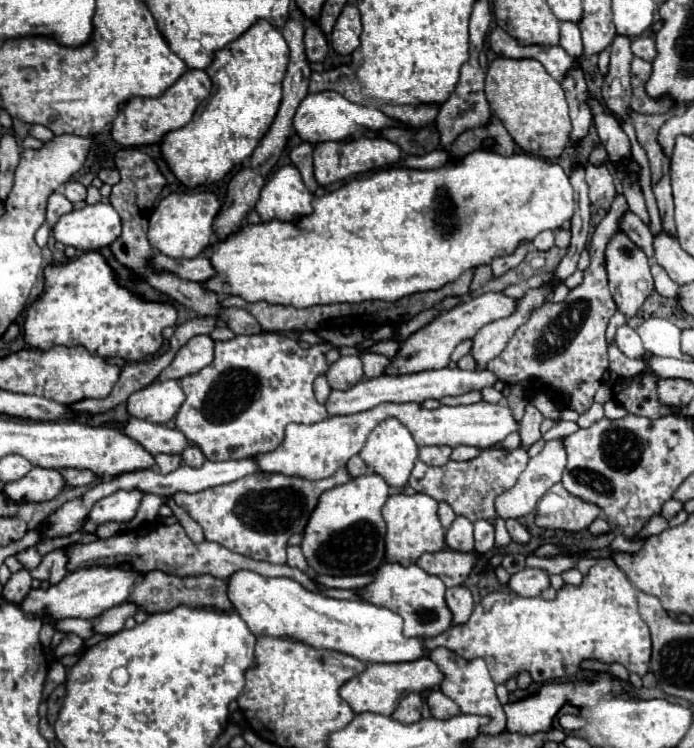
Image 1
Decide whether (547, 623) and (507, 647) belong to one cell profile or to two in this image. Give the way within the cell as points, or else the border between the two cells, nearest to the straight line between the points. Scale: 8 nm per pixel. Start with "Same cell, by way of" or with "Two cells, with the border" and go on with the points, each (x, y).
Same cell, by way of (528, 635)

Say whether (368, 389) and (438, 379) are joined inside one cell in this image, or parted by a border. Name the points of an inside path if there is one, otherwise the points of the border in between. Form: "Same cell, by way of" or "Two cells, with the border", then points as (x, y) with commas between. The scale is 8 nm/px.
Same cell, by way of (403, 386)

